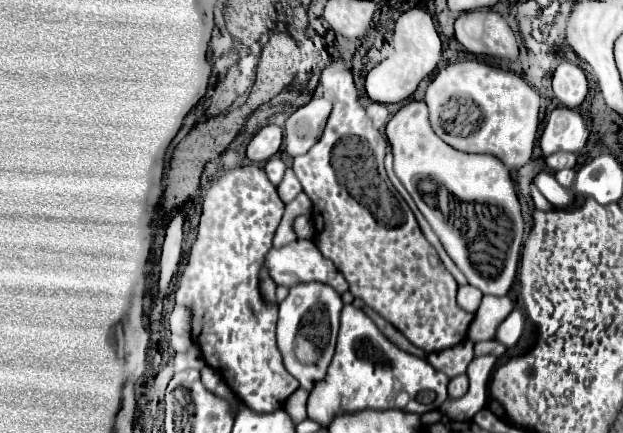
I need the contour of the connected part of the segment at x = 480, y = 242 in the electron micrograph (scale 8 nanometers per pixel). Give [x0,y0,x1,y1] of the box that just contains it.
[386,101,522,295]

